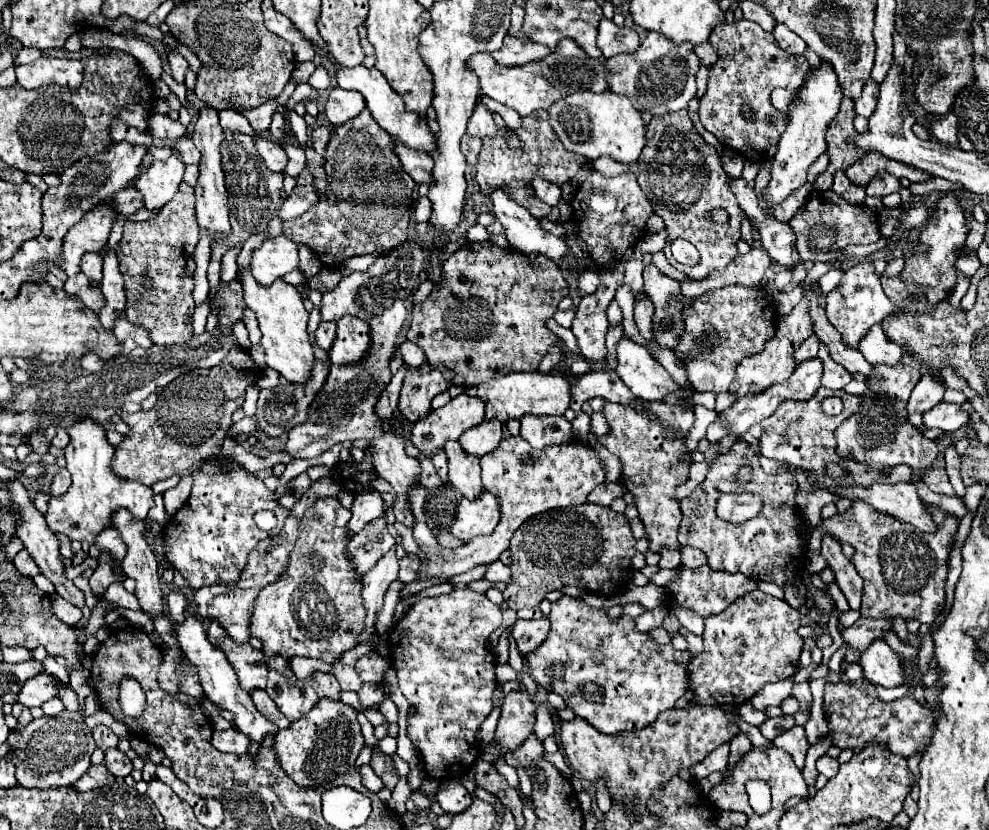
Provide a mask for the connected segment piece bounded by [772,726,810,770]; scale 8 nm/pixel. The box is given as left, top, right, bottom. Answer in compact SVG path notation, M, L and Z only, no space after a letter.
M794 726L792 729L778 735L772 741L772 745L789 753L795 765L802 770L805 764L805 753L810 745L801 726Z

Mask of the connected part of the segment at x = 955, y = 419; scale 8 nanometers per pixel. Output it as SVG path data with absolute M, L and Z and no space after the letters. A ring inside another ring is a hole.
M939 402L929 412L923 414L925 428L941 428L943 432L955 432L967 422L969 422L969 414L961 406L949 402Z

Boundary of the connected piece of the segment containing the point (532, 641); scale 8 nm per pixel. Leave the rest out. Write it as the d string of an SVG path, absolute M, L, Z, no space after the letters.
M517 620L511 628L511 636L517 642L517 650L521 656L533 652L545 640L549 632L549 620Z

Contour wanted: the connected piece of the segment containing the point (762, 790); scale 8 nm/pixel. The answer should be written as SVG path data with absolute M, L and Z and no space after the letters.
M749 780L747 782L747 796L757 814L765 814L771 808L771 794L769 784L761 780Z

